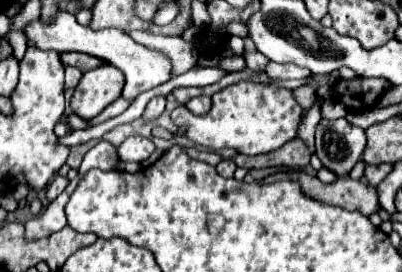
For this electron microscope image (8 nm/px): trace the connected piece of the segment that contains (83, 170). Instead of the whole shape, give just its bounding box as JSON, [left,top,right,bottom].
[79,140,119,178]

